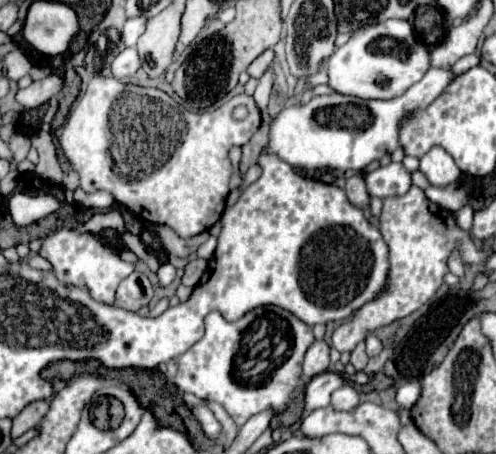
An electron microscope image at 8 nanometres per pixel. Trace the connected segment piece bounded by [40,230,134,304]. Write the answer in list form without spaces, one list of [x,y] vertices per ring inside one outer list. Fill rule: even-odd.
[[[58,230],[52,236],[42,240],[44,246],[40,250],[40,256],[48,258],[54,266],[54,274],[64,284],[74,284],[78,288],[88,288],[92,298],[104,304],[114,304],[116,288],[120,280],[130,276],[134,272],[134,266],[128,262],[122,262],[118,252],[104,246],[96,234],[76,234],[74,230]]]

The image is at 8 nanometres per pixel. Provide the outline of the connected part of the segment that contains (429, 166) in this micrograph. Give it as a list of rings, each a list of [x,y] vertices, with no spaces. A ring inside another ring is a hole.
[[[438,146],[432,148],[420,160],[420,170],[428,178],[428,182],[432,186],[438,186],[438,188],[446,188],[448,184],[456,182],[460,178],[460,174],[462,174],[460,168],[456,168],[456,162],[452,160],[452,156],[448,156],[448,152],[444,152]]]

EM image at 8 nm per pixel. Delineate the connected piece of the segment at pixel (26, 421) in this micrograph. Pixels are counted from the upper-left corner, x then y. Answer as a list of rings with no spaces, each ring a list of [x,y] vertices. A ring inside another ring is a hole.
[[[38,400],[38,402],[32,402],[28,404],[12,422],[12,438],[18,438],[22,436],[24,432],[28,432],[30,428],[36,428],[40,424],[40,420],[44,420],[44,416],[48,414],[48,402],[44,400]]]

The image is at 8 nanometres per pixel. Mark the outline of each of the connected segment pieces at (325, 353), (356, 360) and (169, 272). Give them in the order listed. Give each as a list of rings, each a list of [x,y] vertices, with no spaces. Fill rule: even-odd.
[[[324,340],[322,342],[314,342],[308,348],[304,364],[302,364],[304,380],[310,380],[312,376],[318,376],[320,372],[326,372],[328,364],[330,364],[330,348],[328,348],[328,344]]]
[[[360,342],[360,344],[352,350],[350,364],[356,368],[356,372],[360,372],[360,370],[366,368],[366,364],[368,364],[368,356],[366,356],[366,350],[364,350],[364,342]]]
[[[162,264],[158,270],[158,280],[162,286],[170,286],[176,278],[176,268],[172,264]]]

